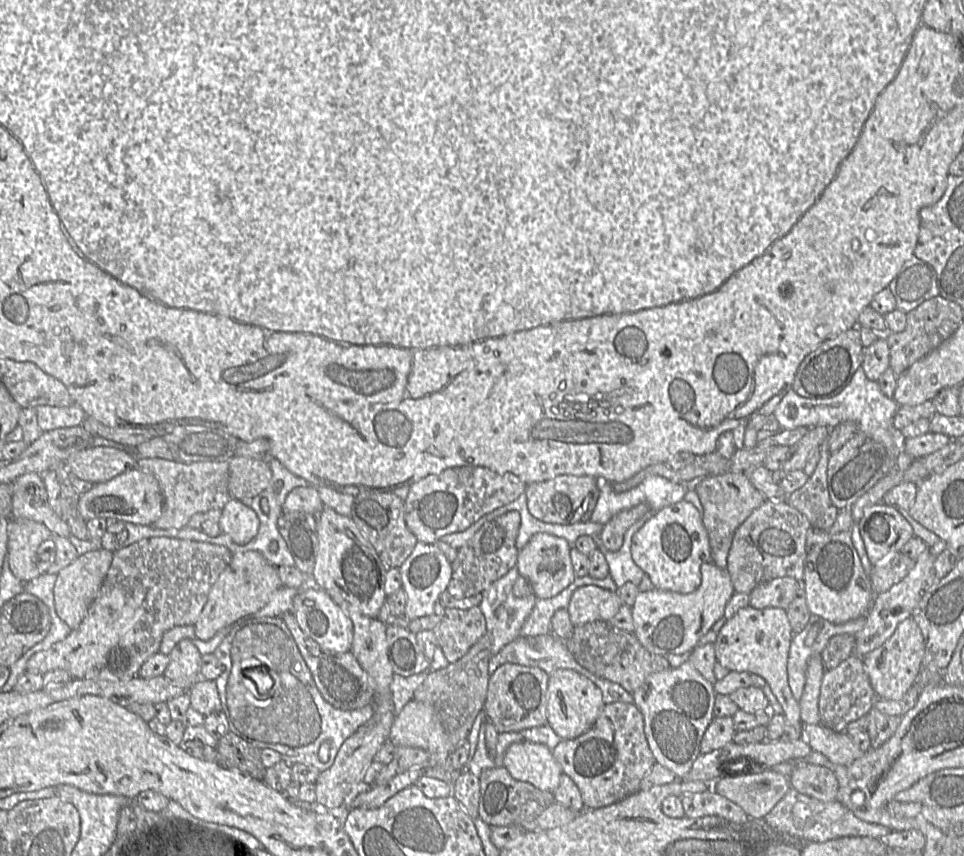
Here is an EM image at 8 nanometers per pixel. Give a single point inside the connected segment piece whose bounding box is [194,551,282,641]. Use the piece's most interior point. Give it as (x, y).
(249, 581)

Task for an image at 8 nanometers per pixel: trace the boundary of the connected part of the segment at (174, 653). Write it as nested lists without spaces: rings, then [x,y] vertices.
[[[190,639],[180,640],[172,649],[163,676],[178,686],[190,688],[200,676],[202,655]]]

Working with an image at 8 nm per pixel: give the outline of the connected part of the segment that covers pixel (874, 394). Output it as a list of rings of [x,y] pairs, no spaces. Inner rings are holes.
[[[859,367],[848,385],[838,394],[832,397],[809,398],[800,396],[790,389],[772,414],[776,417],[781,430],[815,426],[825,426],[831,429],[843,422],[852,421],[857,424],[860,432],[874,439],[879,439],[880,435],[891,435],[902,443],[904,438],[901,431],[893,424],[899,407],[900,405],[892,397],[887,397],[881,391],[878,382],[869,380],[862,367]]]

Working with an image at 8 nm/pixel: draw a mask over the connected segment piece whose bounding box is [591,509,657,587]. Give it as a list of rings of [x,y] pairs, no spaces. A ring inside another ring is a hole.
[[[649,509],[641,518],[631,524],[624,534],[623,545],[617,551],[607,550],[600,539],[600,535],[591,535],[597,544],[598,550],[605,556],[609,566],[609,576],[617,587],[627,582],[638,585],[645,576],[644,571],[632,559],[632,537],[656,512]]]

